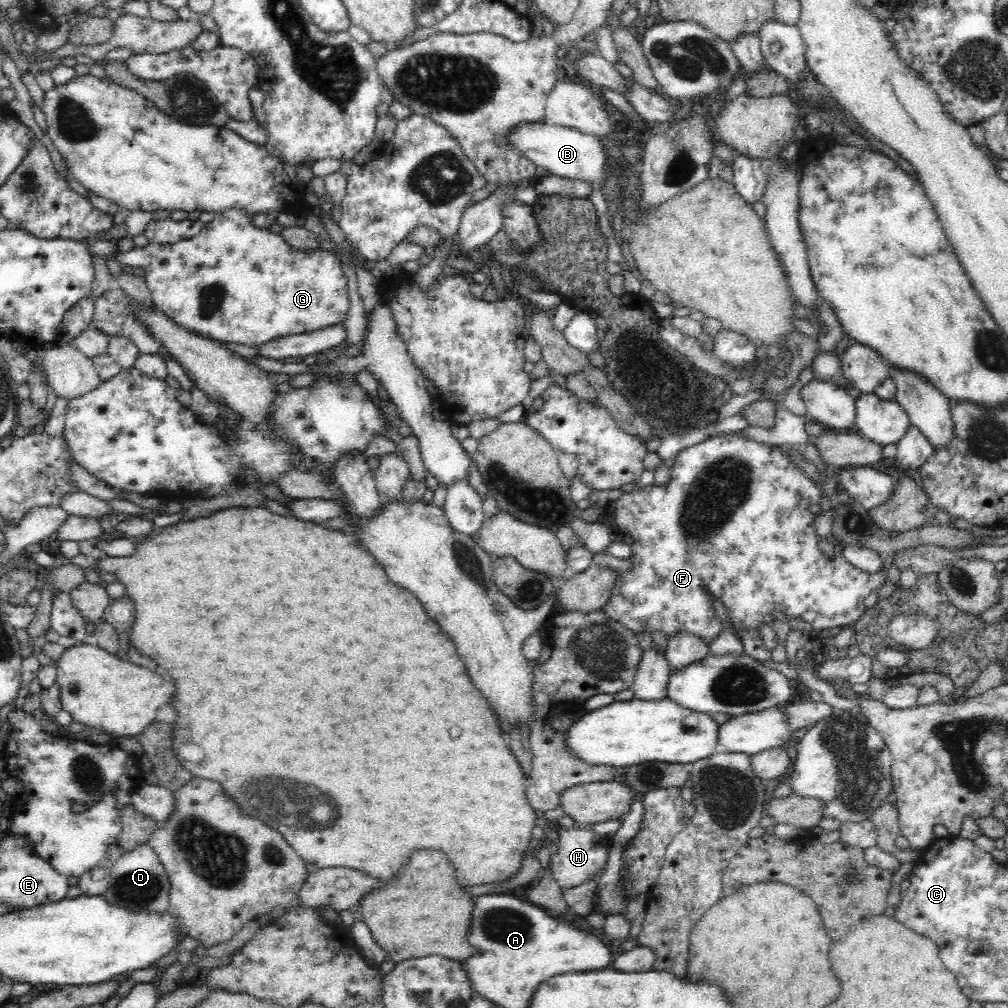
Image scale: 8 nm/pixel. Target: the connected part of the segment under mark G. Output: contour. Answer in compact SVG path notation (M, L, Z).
M225 210L216 214L214 219L203 225L202 230L188 240L180 240L174 244L154 244L150 243L147 247L135 247L131 251L122 252L115 251L111 254L114 260L121 265L128 265L134 268L144 269L146 272L145 282L152 294L155 308L162 314L165 314L170 320L173 320L180 327L188 330L203 332L209 334L220 341L238 342L238 344L246 344L246 346L254 347L265 343L267 340L286 336L289 334L310 334L316 330L330 328L330 326L338 326L342 324L346 318L346 313L349 309L348 289L340 267L340 262L336 254L322 246L318 251L296 251L282 240L280 235L270 233L268 228L259 229L250 223L252 214L246 214L241 210Z

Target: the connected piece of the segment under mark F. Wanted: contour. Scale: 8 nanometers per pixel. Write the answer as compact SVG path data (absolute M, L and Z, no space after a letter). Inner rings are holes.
M737 433L720 434L720 436L712 436L708 440L704 440L696 446L685 448L675 456L674 464L670 467L670 481L664 485L650 484L646 487L633 490L628 494L623 494L613 503L609 503L604 507L605 519L610 523L606 524L610 529L614 530L617 535L628 537L630 539L630 556L627 558L630 562L629 570L619 571L615 574L613 580L614 586L610 591L610 600L602 606L600 610L610 620L619 622L624 628L632 631L634 634L652 634L652 632L660 632L666 638L680 634L680 632L689 632L694 636L702 639L704 644L710 644L710 632L706 632L706 620L702 620L702 600L710 600L713 596L716 601L722 602L735 628L742 630L760 630L762 624L772 625L774 622L773 612L782 612L789 618L802 619L808 622L814 629L836 628L837 626L847 626L856 622L856 620L865 616L864 602L874 592L878 592L880 588L884 588L887 575L884 572L878 574L870 574L862 572L855 566L852 566L838 550L834 559L828 559L820 553L818 549L818 541L815 533L814 515L808 511L812 504L821 502L822 491L818 484L812 480L808 480L802 471L788 459L784 450L778 446L766 445L757 438L748 442L745 438L740 437ZM684 618L692 618L698 624L678 624L684 622Z

